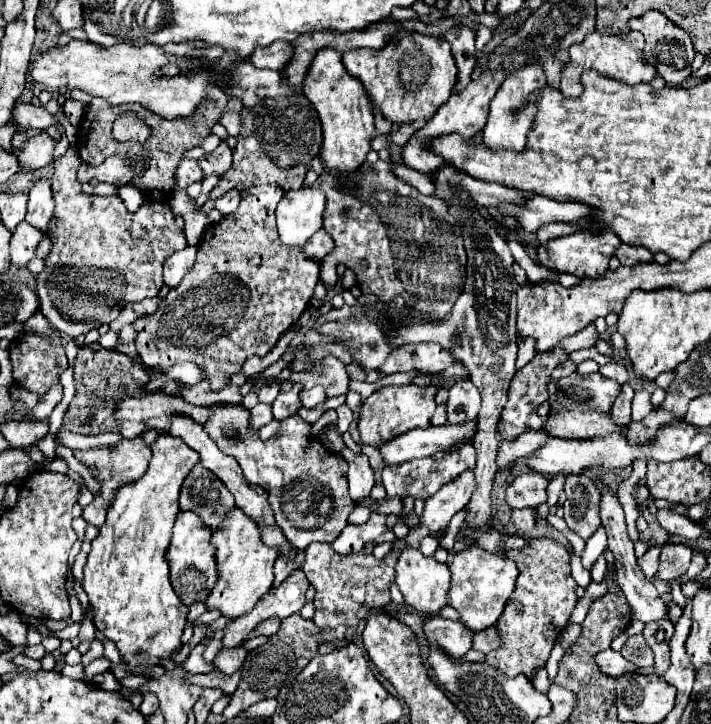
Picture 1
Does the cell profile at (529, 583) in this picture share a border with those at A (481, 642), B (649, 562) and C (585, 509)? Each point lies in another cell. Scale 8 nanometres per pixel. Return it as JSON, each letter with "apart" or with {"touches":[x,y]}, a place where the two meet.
{"A":{"touches":[499,638]},"B":"apart","C":"apart"}

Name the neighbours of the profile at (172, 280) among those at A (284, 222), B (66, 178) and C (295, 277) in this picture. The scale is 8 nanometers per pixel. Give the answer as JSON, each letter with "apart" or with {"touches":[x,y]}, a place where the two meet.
{"A":"apart","B":{"touches":[166,260]},"C":{"touches":[189,269]}}

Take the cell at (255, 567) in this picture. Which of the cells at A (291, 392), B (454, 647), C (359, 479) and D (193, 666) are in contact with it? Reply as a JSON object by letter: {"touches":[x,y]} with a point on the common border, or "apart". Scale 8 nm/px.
{"A":"apart","B":"apart","C":"apart","D":"apart"}

